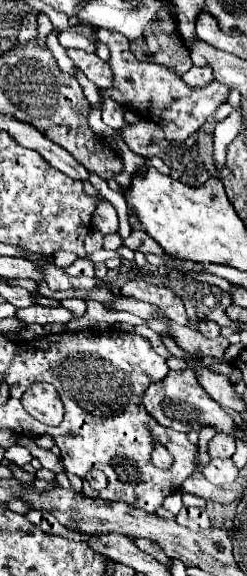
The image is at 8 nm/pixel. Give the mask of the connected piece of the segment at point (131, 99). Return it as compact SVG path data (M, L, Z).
M103 31L97 33L97 39L111 49L109 65L113 71L113 85L109 89L101 89L101 95L113 99L121 107L131 107L141 119L157 123L169 141L183 143L189 135L201 129L205 119L229 97L229 87L217 81L211 81L205 87L189 87L173 69L153 61L139 61L129 47L129 39L121 33Z

